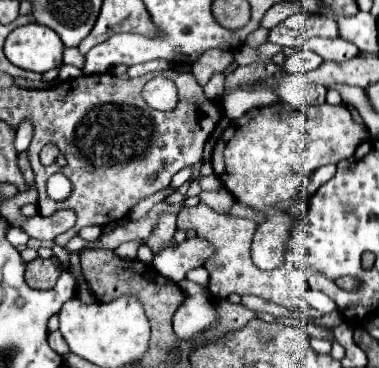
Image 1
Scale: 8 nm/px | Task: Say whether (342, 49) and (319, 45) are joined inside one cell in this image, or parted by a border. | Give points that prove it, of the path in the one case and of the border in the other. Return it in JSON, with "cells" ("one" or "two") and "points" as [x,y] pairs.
{"cells":"one","points":[[330,49]]}

